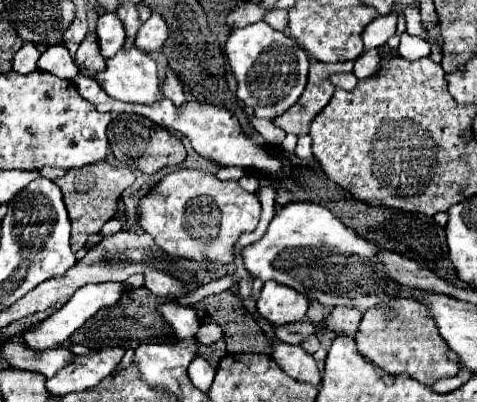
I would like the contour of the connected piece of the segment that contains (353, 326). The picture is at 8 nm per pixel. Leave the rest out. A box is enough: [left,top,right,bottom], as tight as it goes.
[326,306,362,336]

